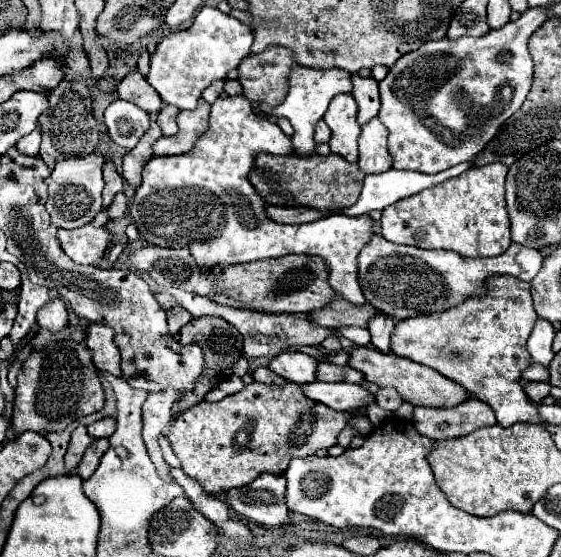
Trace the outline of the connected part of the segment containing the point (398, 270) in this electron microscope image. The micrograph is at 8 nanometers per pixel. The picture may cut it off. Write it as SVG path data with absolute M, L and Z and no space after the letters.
M372 233L368 245L358 257L358 283L366 301L378 307L380 313L408 319L418 313L440 313L448 307L460 305L466 297L484 295L484 281L494 275L512 275L522 281L532 281L542 267L542 255L538 249L512 243L506 253L498 257L464 259L452 251L426 251L420 247L390 243Z

